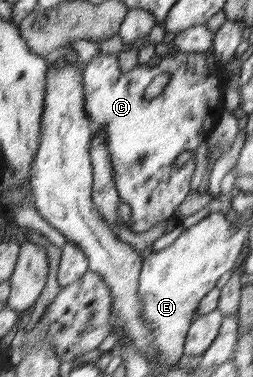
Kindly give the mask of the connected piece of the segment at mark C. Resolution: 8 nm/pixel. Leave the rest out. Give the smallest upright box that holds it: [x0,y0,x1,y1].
[81,47,228,233]

